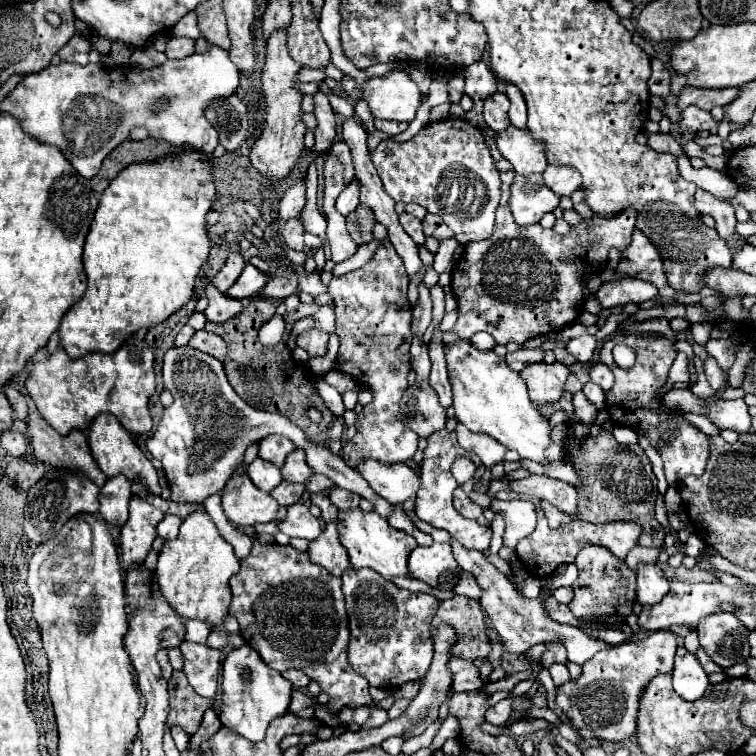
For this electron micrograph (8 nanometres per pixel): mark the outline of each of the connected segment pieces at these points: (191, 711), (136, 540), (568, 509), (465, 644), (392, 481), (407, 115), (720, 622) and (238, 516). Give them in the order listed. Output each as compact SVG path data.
M180 670L172 672L172 678L168 680L168 692L170 692L170 712L166 726L168 728L182 726L184 732L192 736L202 722L204 710L214 706L214 700L196 696L196 692L192 690L192 686L188 686L188 680Z
M142 498L130 500L130 518L120 532L120 550L122 550L122 572L132 566L140 566L156 538L156 526L164 518L160 510L148 504Z
M530 474L528 478L522 480L512 480L504 476L502 480L516 494L526 494L538 500L546 500L554 504L558 510L566 512L568 516L576 516L576 488L570 486L568 482L552 480L548 476L538 476L538 474Z
M452 596L444 600L432 620L432 628L436 628L436 624L440 622L450 624L460 636L460 640L452 648L452 654L456 658L476 660L486 658L492 652L490 636L484 626L484 614L478 600L466 596Z
M360 460L356 464L360 476L370 488L390 504L404 504L418 492L420 480L406 464L382 464L376 460Z
M398 70L388 72L382 78L370 78L362 86L356 84L352 76L344 76L342 78L342 90L354 102L366 100L366 104L368 104L374 118L396 120L396 122L412 122L412 118L414 118L414 114L416 114L416 110L422 102L422 94L420 94L418 86L412 82L412 78L408 74L398 72Z
M718 612L696 626L700 646L720 666L730 668L750 656L750 630L730 612Z
M248 474L230 476L222 490L222 510L238 528L274 522L278 520L278 508L278 502L268 492L258 490Z

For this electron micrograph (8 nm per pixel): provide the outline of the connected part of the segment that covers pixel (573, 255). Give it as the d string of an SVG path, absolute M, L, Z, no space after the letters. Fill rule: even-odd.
M514 170L502 172L502 200L496 212L496 228L492 238L486 238L484 242L470 242L464 246L462 258L454 264L452 270L452 292L458 300L458 322L454 324L452 332L456 332L458 338L472 336L476 332L490 332L498 344L512 342L526 342L534 336L556 332L568 324L572 324L582 306L582 282L590 276L590 265L599 269L602 263L608 259L608 250L618 248L624 250L634 232L636 212L624 210L624 214L618 214L616 218L598 218L594 216L590 222L582 220L578 226L570 230L568 236L560 236L554 230L544 230L538 226L516 226L512 212L508 208L508 196L510 196L510 182L514 178Z

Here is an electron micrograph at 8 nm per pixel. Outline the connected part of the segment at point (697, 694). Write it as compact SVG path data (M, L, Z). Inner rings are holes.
M690 652L686 656L682 656L682 658L676 656L672 682L674 682L676 694L682 696L688 702L702 698L708 684L710 684L704 668L698 662L698 658L694 654L690 654Z

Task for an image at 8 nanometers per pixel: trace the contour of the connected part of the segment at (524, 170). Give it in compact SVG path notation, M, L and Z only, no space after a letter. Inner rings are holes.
M508 126L506 130L498 132L496 136L496 146L500 154L514 166L514 170L522 176L534 174L534 172L544 172L546 170L546 158L544 158L544 148L540 142L532 138L526 130L520 130L516 126Z

